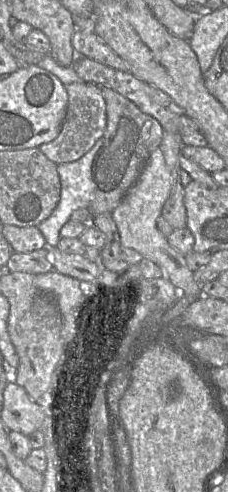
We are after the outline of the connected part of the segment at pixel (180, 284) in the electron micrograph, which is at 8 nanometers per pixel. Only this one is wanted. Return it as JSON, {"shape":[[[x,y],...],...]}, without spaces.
{"shape":[[[157,148],[151,153],[135,184],[113,210],[112,217],[119,232],[122,248],[135,250],[158,265],[163,277],[179,290],[181,296],[199,297],[202,296],[202,285],[194,280],[194,272],[188,268],[185,256],[171,247],[167,238],[157,229],[157,219],[162,214],[170,188],[170,172],[162,151]]]}

